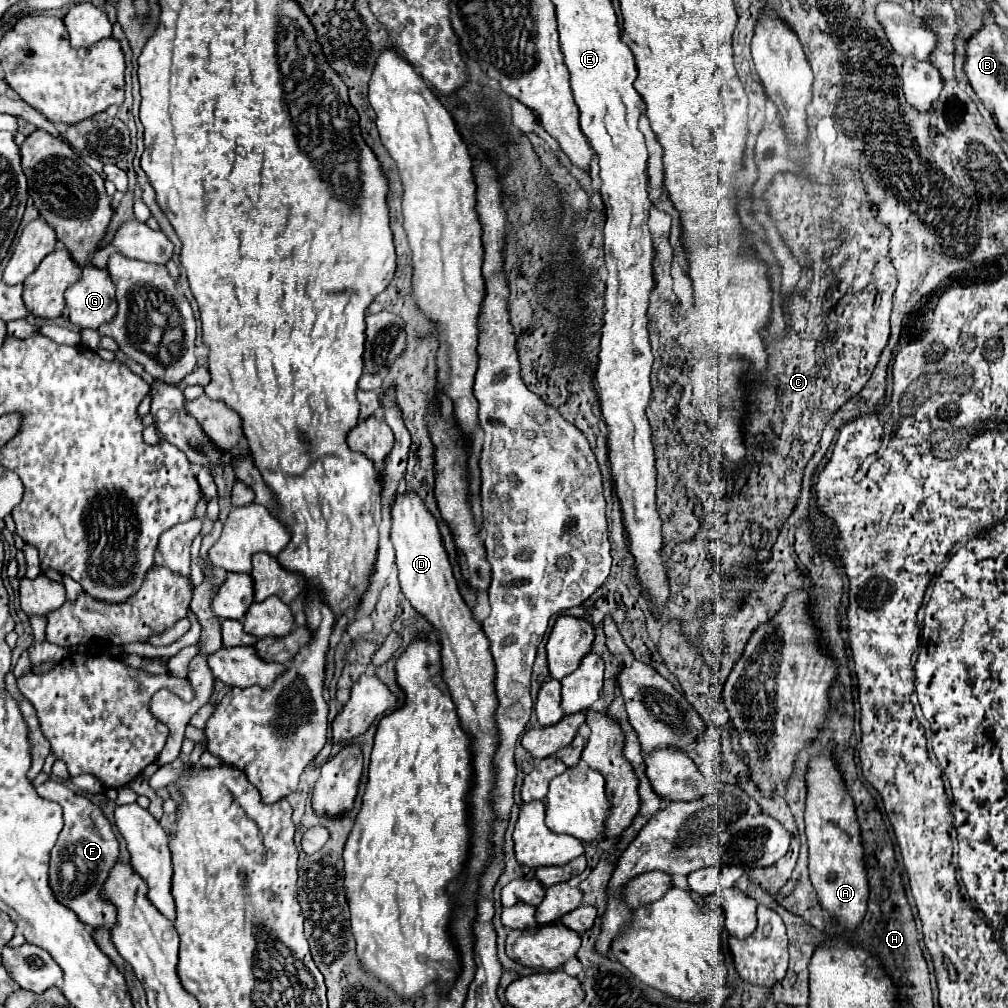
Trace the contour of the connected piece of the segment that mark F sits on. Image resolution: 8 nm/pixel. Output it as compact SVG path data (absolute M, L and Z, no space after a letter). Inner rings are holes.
M47 779L43 785L37 787L37 793L43 799L59 803L63 807L65 819L65 827L51 851L49 863L49 885L53 889L53 895L61 905L71 909L89 929L111 931L115 927L117 909L109 899L103 899L101 893L111 869L117 865L119 859L119 843L113 835L111 823L97 805L93 805L87 797L73 793L65 783L57 779Z

